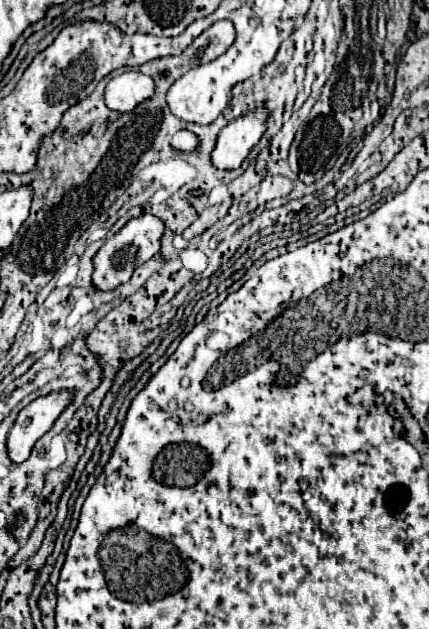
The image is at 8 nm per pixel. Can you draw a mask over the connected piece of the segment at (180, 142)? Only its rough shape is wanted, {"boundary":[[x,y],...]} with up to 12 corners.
{"boundary":[[180,130],[172,136],[170,144],[176,150],[194,150],[198,138]]}

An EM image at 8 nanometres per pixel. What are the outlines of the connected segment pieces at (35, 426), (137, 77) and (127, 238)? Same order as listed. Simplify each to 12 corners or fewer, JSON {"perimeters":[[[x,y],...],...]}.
{"perimeters":[[[72,394],[36,398],[18,412],[6,442],[22,464],[52,428]],[[138,72],[112,78],[106,106],[120,114],[154,96],[154,80]],[[142,214],[94,256],[92,280],[112,290],[160,250],[164,220]]]}

